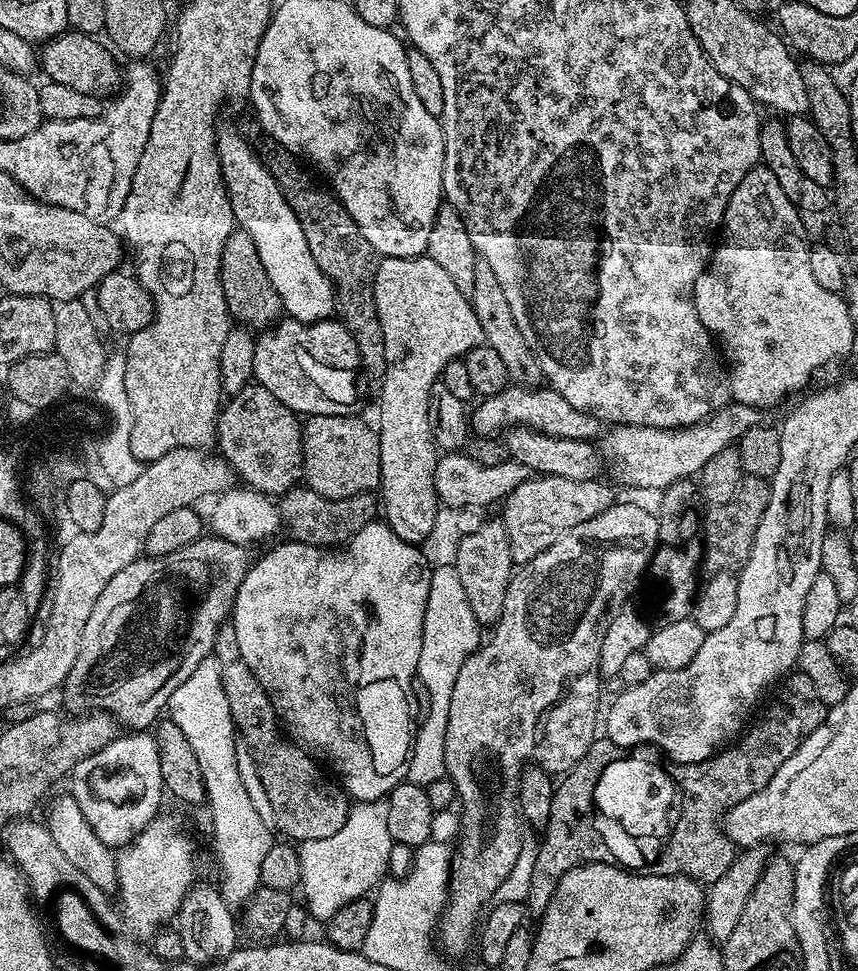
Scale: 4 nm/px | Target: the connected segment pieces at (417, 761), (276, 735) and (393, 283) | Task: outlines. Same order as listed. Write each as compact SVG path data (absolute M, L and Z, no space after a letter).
M456 566L433 569L426 618L423 622L422 652L416 675L419 683L429 691L429 712L421 719L421 726L419 723L417 727L407 774L407 779L420 787L427 787L430 782L441 780L447 775L445 736L449 726L450 697L465 660L480 646L478 631L480 625L463 593Z
M231 627L220 629L212 647L212 655L220 663L222 690L226 690L226 702L230 702L230 714L239 739L256 761L262 786L266 786L266 795L274 806L277 829L284 831L289 836L285 837L292 842L321 840L338 834L350 811L348 793L339 783L331 784L324 777L325 769L305 749L282 735L282 724L276 715L272 699L266 694L258 678L254 678L250 666L246 666L246 662L240 658L236 634Z
M425 254L422 256L385 256L376 265L374 278L374 302L378 310L378 322L382 322L382 338L386 342L386 374L380 388L380 487L382 516L386 523L407 544L423 545L434 527L442 509L436 499L436 464L441 453L436 447L432 429L430 398L432 387L439 381L444 368L451 360L463 358L468 351L484 344L482 325L474 314L471 299L458 286L454 286L450 274Z

